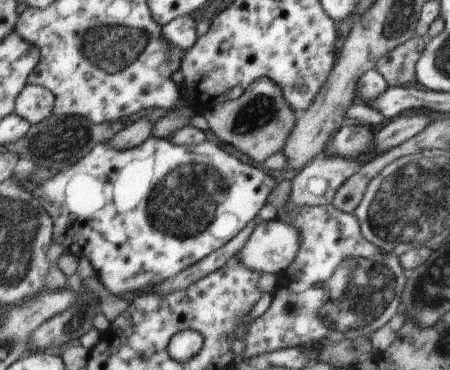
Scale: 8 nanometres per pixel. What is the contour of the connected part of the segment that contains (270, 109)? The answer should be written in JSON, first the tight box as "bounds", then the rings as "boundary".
{"bounds":[203,78,299,162],"boundary":[[[262,78],[251,84],[238,99],[219,103],[203,114],[220,143],[231,144],[247,154],[255,162],[265,162],[273,154],[282,152],[287,139],[298,123],[299,114],[285,98],[282,87],[270,78]]]}

